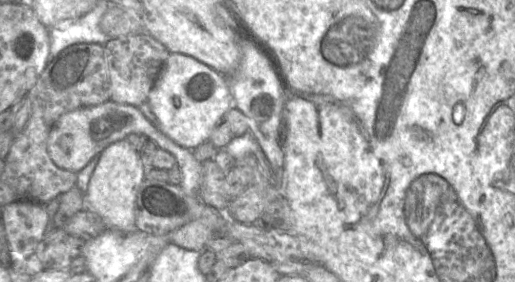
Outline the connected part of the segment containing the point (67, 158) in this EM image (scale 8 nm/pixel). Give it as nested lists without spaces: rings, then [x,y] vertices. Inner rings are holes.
[[[107,101],[96,106],[78,108],[62,115],[49,135],[48,154],[59,168],[78,173],[107,146],[126,139],[131,133],[145,135],[153,140],[158,148],[174,155],[182,172],[181,188],[187,195],[199,196],[203,165],[195,158],[193,150],[182,147],[170,139],[155,127],[138,107],[132,105]]]

